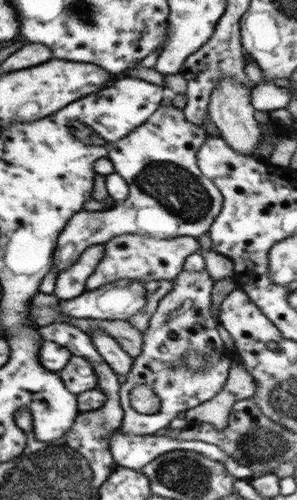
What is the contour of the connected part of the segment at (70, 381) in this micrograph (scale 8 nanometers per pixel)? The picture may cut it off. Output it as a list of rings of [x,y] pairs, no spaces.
[[[72,355],[69,363],[59,371],[58,376],[63,379],[65,388],[72,394],[79,395],[98,388],[98,378],[91,362],[76,355]]]

